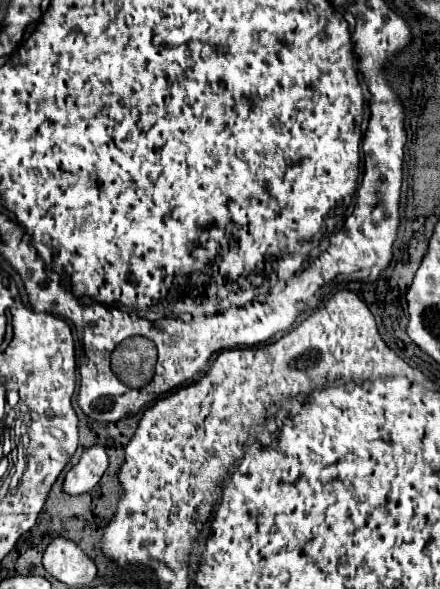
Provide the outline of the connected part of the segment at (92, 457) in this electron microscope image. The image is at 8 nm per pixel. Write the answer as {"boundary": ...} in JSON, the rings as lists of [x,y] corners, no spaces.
{"boundary":[[[94,445],[84,451],[80,461],[66,473],[64,491],[68,495],[82,495],[94,489],[108,467],[108,455],[102,445]]]}

